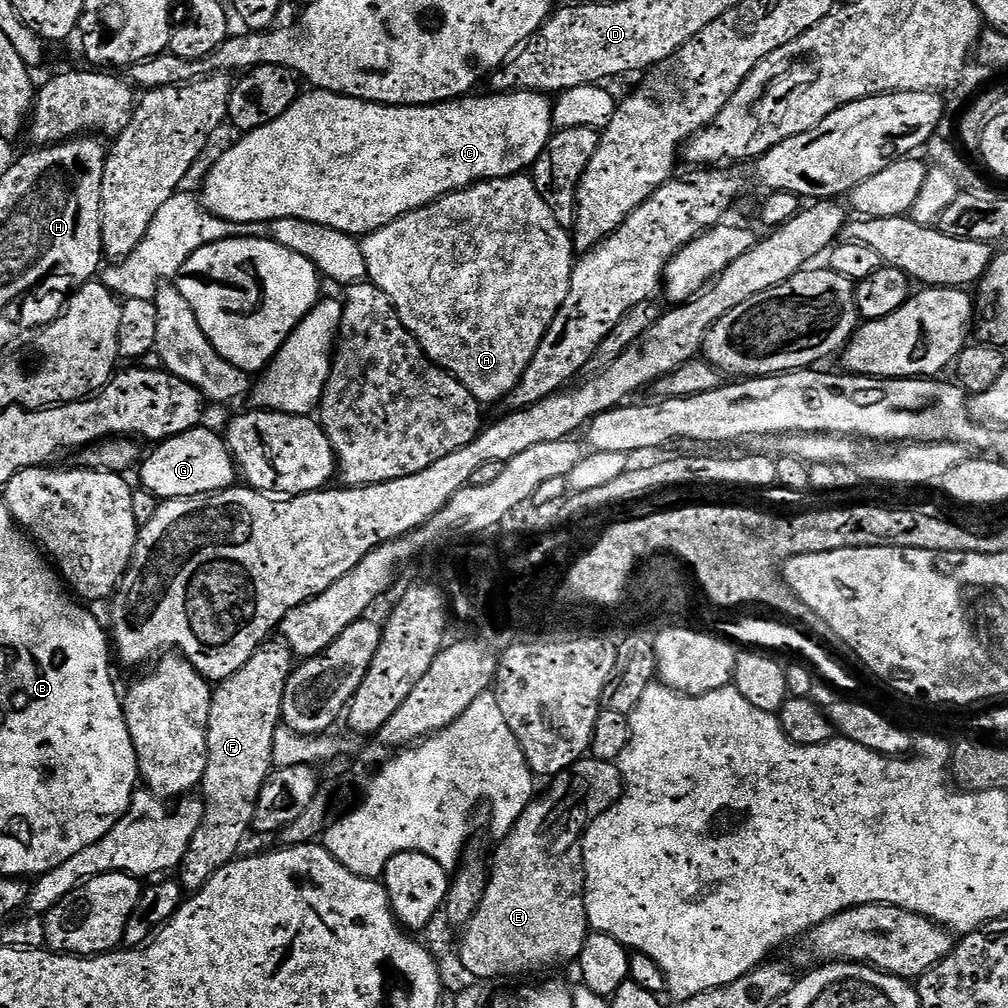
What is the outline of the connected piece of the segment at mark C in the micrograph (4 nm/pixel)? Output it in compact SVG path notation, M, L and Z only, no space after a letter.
M308 90L295 100L282 114L282 118L274 118L266 126L253 132L245 132L233 148L228 148L216 160L216 165L208 172L204 180L204 196L202 203L208 211L218 218L228 220L232 224L246 224L249 226L267 226L271 220L282 218L298 218L306 222L314 222L322 226L330 226L334 230L342 230L346 234L360 238L369 232L386 227L390 222L402 218L411 212L417 212L451 192L461 192L471 184L479 184L482 180L497 180L503 176L515 176L531 169L536 159L544 153L548 142L552 138L554 125L552 111L554 104L543 92L498 92L488 96L469 94L459 100L446 100L443 104L371 104L368 100L359 100L353 96L341 96L338 92L323 90Z

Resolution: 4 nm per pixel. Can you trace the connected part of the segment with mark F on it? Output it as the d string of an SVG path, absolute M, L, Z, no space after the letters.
M272 643L261 644L260 649L250 658L250 662L242 666L242 670L230 674L230 678L219 681L213 687L208 719L208 761L202 781L204 817L178 869L180 886L185 893L199 892L202 886L206 886L206 882L210 882L210 878L214 878L214 874L218 874L218 870L222 870L222 866L237 859L239 852L236 851L243 846L244 839L252 832L262 786L274 771L274 736L282 727L282 698L288 676L294 667L294 657L287 644Z

